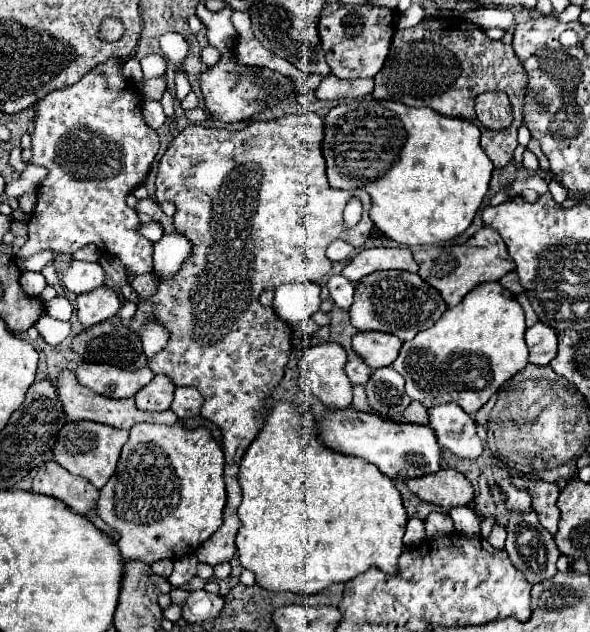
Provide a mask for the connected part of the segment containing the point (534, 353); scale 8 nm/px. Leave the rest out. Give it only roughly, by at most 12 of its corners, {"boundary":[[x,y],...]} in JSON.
{"boundary":[[543,323],[525,331],[529,363],[549,365],[557,335]]}

